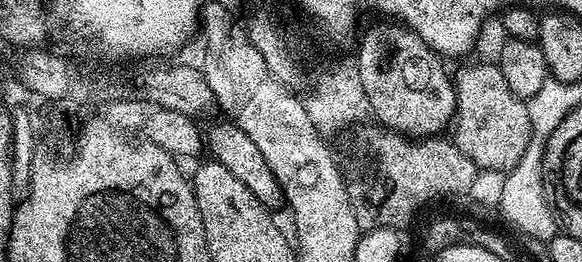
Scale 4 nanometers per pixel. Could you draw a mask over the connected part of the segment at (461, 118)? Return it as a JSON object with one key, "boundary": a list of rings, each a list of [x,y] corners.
{"boundary":[[[477,63],[455,75],[457,113],[451,127],[452,142],[482,172],[509,171],[523,157],[531,133],[531,117],[527,117],[525,100],[511,93],[498,64]]]}

